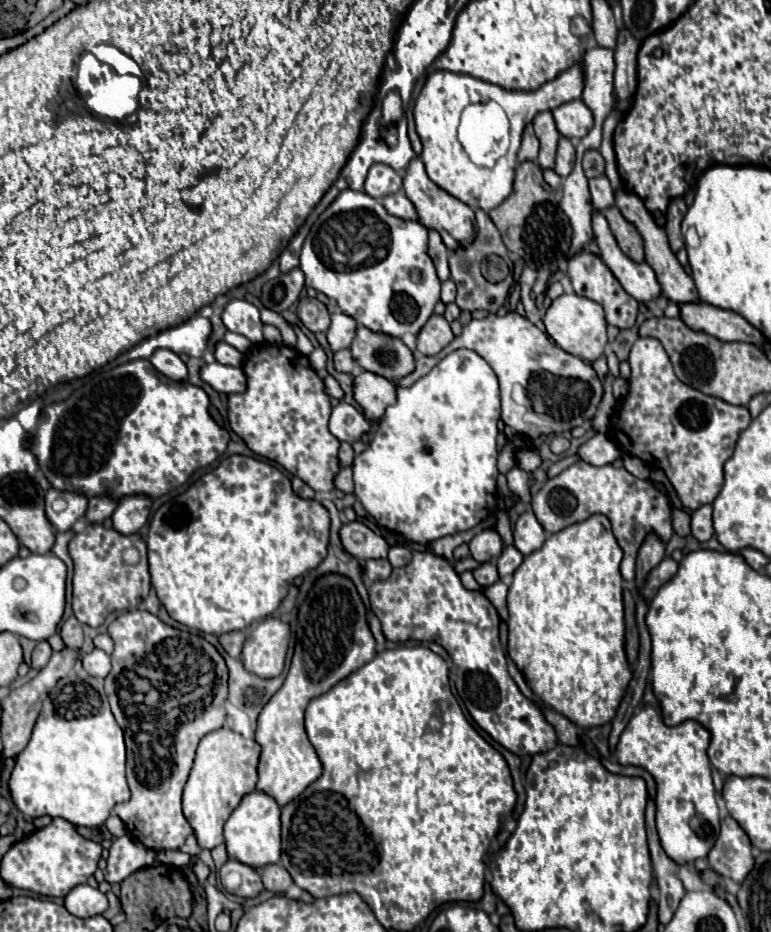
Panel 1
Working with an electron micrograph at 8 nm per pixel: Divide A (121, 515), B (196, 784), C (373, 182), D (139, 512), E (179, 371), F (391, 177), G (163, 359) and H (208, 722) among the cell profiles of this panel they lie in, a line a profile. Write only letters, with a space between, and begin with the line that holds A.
A D
B
C F
E G
H

